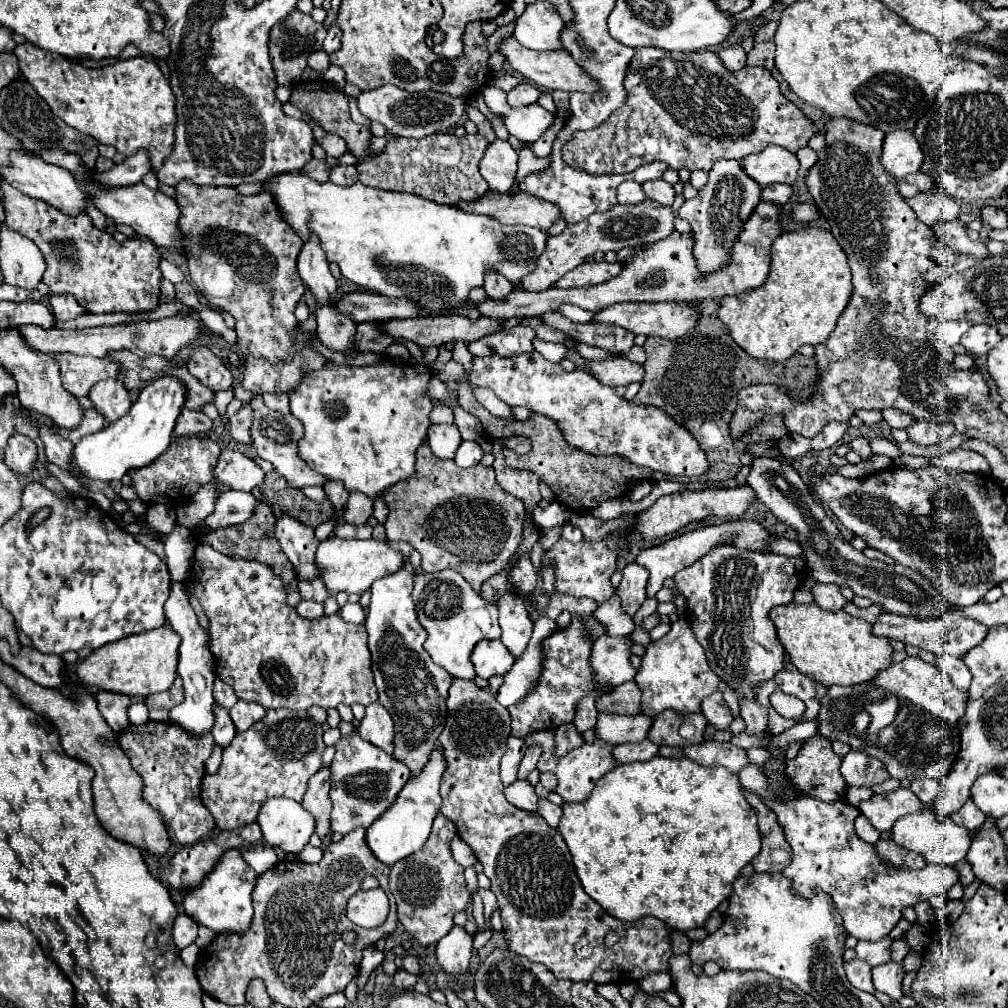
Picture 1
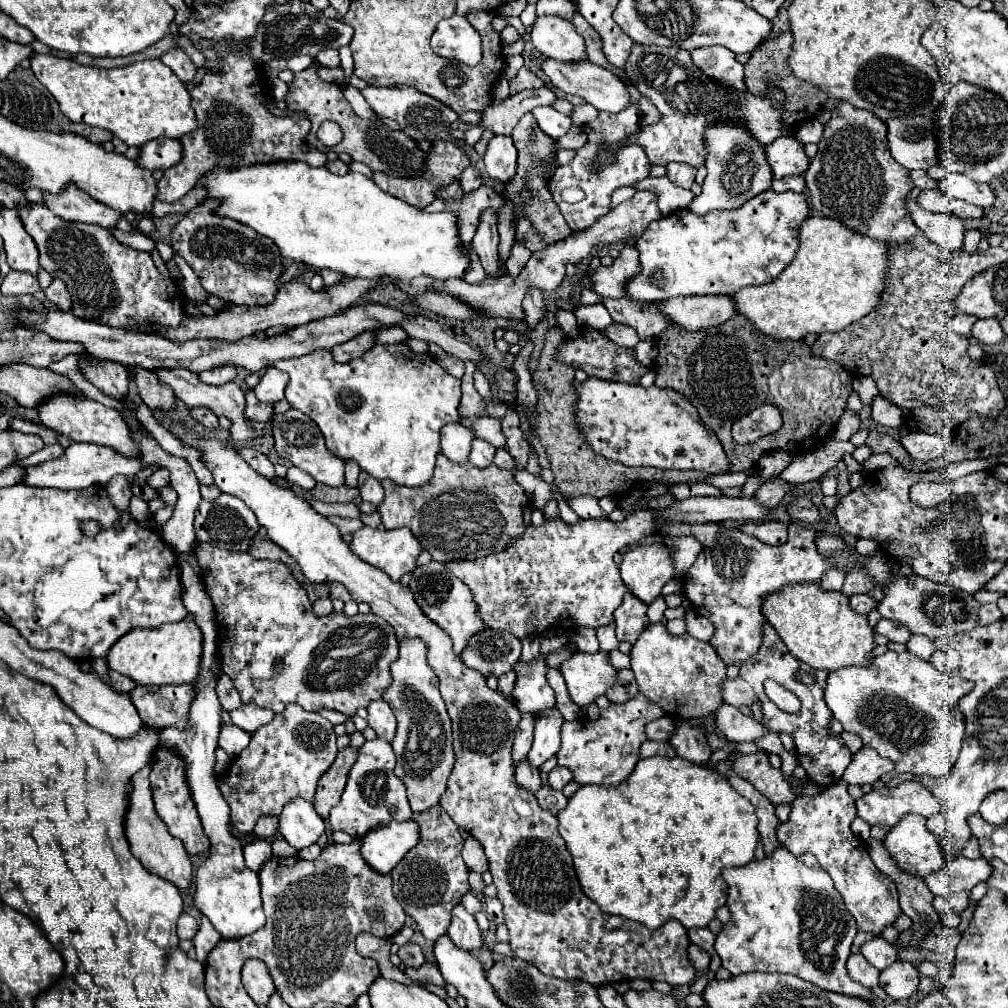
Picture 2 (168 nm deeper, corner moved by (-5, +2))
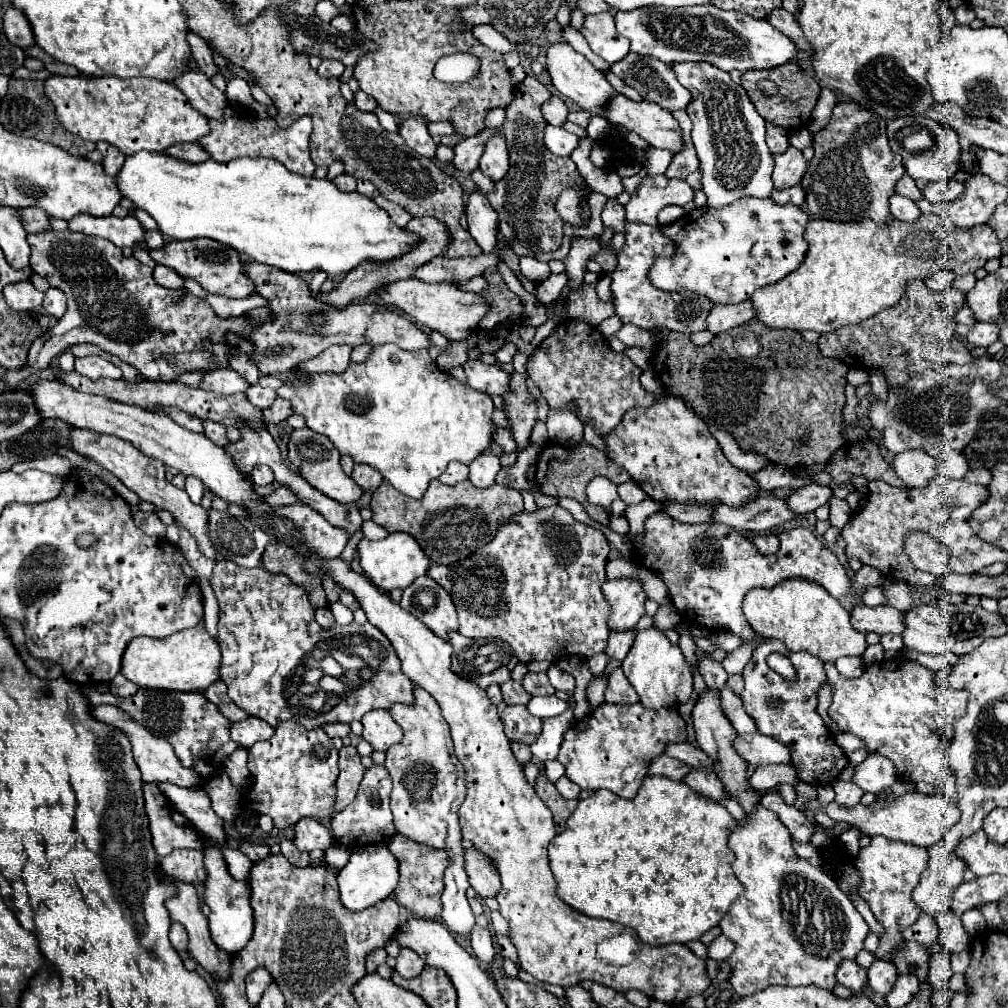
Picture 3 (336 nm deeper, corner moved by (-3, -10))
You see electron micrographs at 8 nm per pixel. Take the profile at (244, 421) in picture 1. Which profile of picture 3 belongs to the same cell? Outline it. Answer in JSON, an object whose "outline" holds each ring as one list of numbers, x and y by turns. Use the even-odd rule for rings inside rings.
{"outline":[[277,398,275,404,271,404,271,408,265,408,263,410,263,420,267,424,279,424,279,422,287,420,291,414,293,414,291,402,289,400,283,400,283,398]]}

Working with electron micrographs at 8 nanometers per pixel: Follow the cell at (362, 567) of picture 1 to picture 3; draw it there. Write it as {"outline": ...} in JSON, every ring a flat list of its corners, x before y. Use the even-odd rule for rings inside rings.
{"outline":[[395,532,389,534,387,538,373,542,363,538,359,542,359,554,361,554,361,568,365,574,371,576,373,584,385,592,391,592,395,588,403,590,407,586,413,584,415,578,425,576,427,568,431,564,429,556,423,552,423,548,419,548,419,542,413,536,407,536,407,532]]}

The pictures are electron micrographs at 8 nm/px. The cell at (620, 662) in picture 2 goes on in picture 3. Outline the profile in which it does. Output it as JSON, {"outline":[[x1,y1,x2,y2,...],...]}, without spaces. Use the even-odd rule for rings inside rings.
{"outline":[[571,702,571,708,567,712,563,712,561,716,543,720,543,732,531,744,531,752,533,752,535,760,547,762,547,760,555,760,557,758,557,752,559,752,561,742,563,742,563,734,571,728,573,708,575,708,575,704]]}

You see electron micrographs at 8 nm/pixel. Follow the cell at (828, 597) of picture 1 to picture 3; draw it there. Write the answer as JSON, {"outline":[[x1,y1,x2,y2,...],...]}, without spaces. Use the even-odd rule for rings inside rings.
{"outline":[[859,606,851,612,851,626,859,632,875,632,875,634,903,634,903,616,905,612,893,606,877,606,867,608]]}

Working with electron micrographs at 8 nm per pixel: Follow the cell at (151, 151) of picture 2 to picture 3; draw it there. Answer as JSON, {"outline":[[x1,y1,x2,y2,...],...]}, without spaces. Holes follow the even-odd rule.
{"outline":[[175,144,169,150,169,156,179,158,179,160,189,160,189,162,205,162,211,158,207,150,203,150,199,144]]}

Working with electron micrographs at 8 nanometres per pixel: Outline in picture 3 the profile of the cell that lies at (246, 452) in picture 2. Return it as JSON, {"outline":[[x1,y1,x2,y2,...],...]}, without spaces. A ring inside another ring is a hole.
{"outline":[[257,466,251,476,253,476,253,482,255,482,257,486,269,486,269,484,273,484,273,480,275,480,271,468,267,468,267,466]]}

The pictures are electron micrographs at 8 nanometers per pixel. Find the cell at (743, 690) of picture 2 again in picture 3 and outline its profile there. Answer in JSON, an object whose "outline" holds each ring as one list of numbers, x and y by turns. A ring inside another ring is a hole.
{"outline":[[701,656,701,658,697,660,697,666,699,666,699,672,703,674,705,684,707,684,709,688,723,690,723,686,727,684,727,672,723,670,723,666,721,666,717,660,713,660,713,658,709,658,709,656]]}

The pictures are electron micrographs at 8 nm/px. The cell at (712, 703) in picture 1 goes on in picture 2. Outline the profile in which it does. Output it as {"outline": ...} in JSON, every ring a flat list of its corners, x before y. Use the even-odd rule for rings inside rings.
{"outline":[[721,704,721,708,715,712,715,720,719,730,731,742,753,742,767,732,767,728,755,718,741,714,739,708,729,704]]}

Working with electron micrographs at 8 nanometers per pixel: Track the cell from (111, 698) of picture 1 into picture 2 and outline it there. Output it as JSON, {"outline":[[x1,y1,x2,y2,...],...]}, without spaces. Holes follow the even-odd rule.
{"outline":[[109,672,109,680,111,680,111,688,119,694,129,694,133,688,135,688,135,682,125,678,123,674,117,674,117,672]]}

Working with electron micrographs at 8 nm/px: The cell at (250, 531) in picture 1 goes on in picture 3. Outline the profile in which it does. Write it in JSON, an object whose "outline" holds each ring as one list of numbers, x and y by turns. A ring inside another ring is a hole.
{"outline":[[279,542,269,544,265,554,263,554,263,568,273,572,273,574,285,574,295,584,303,586,309,592,309,600,311,600,313,608,327,606,325,590,321,586,323,576,309,572,305,566,305,558,299,556,293,548,283,546]]}

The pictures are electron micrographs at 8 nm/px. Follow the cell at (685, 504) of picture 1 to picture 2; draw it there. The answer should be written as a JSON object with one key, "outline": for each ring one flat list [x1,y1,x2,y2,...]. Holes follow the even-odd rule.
{"outline":[[767,480,757,488,755,496,757,496,757,500,761,500,763,508,775,508,775,506,779,506,779,502,783,500,783,496,789,490,791,490,791,484,787,484,787,482]]}

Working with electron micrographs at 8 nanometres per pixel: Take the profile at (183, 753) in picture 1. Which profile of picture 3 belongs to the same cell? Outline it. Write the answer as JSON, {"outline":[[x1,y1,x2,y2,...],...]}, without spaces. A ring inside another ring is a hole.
{"outline":[[175,850,167,858,161,858,161,870,171,878,187,884,203,884,207,878,203,852,199,850]]}

